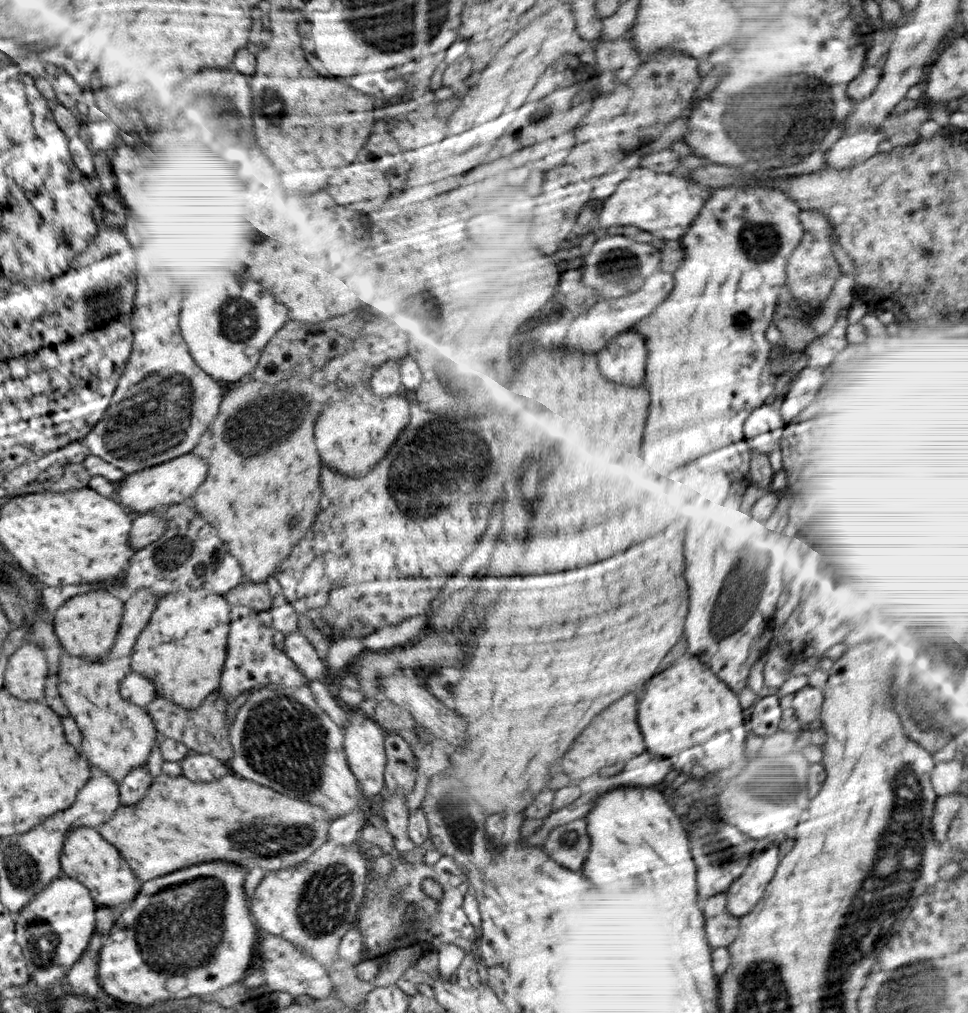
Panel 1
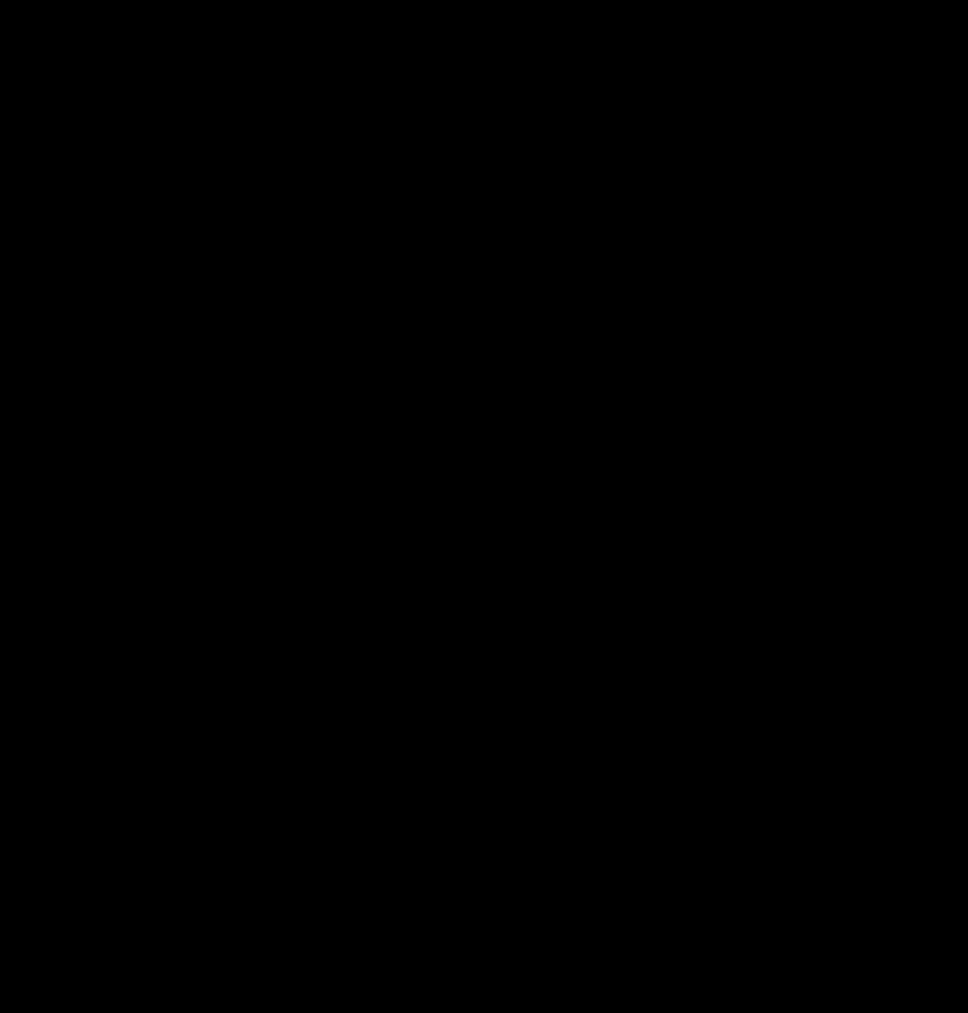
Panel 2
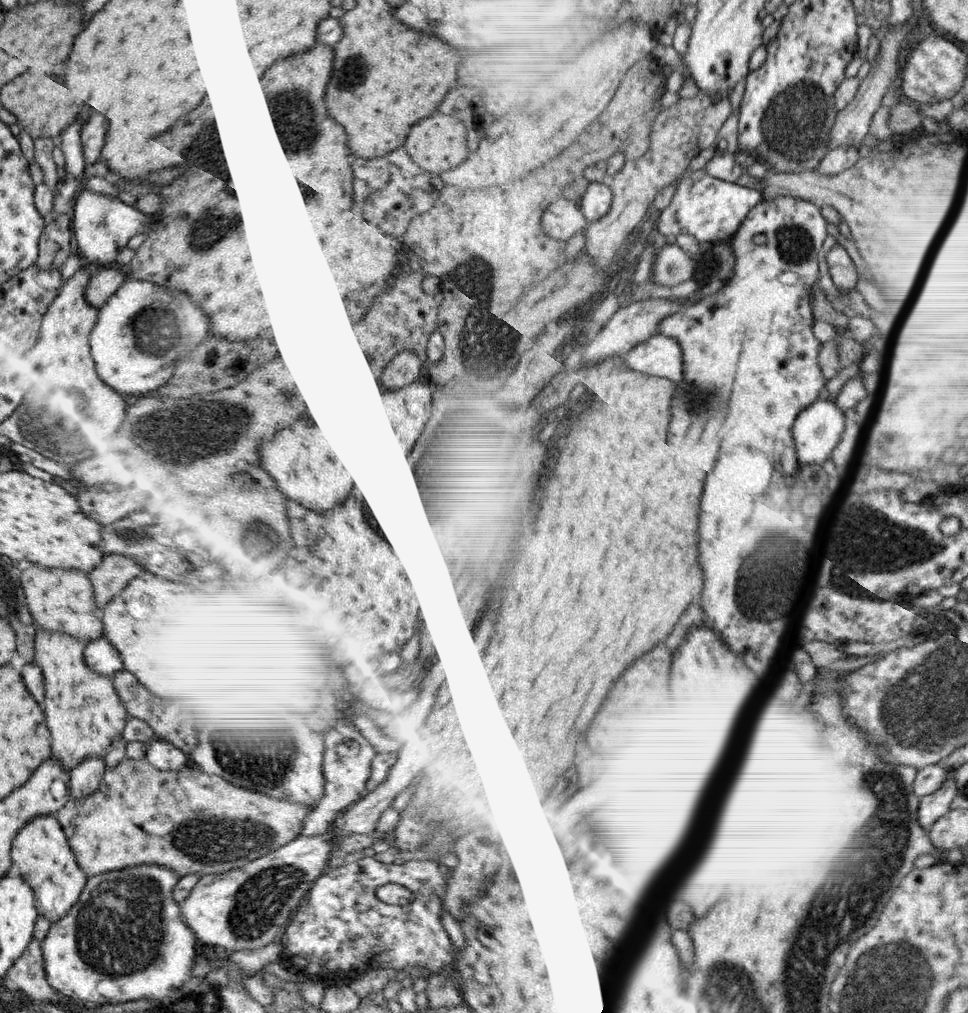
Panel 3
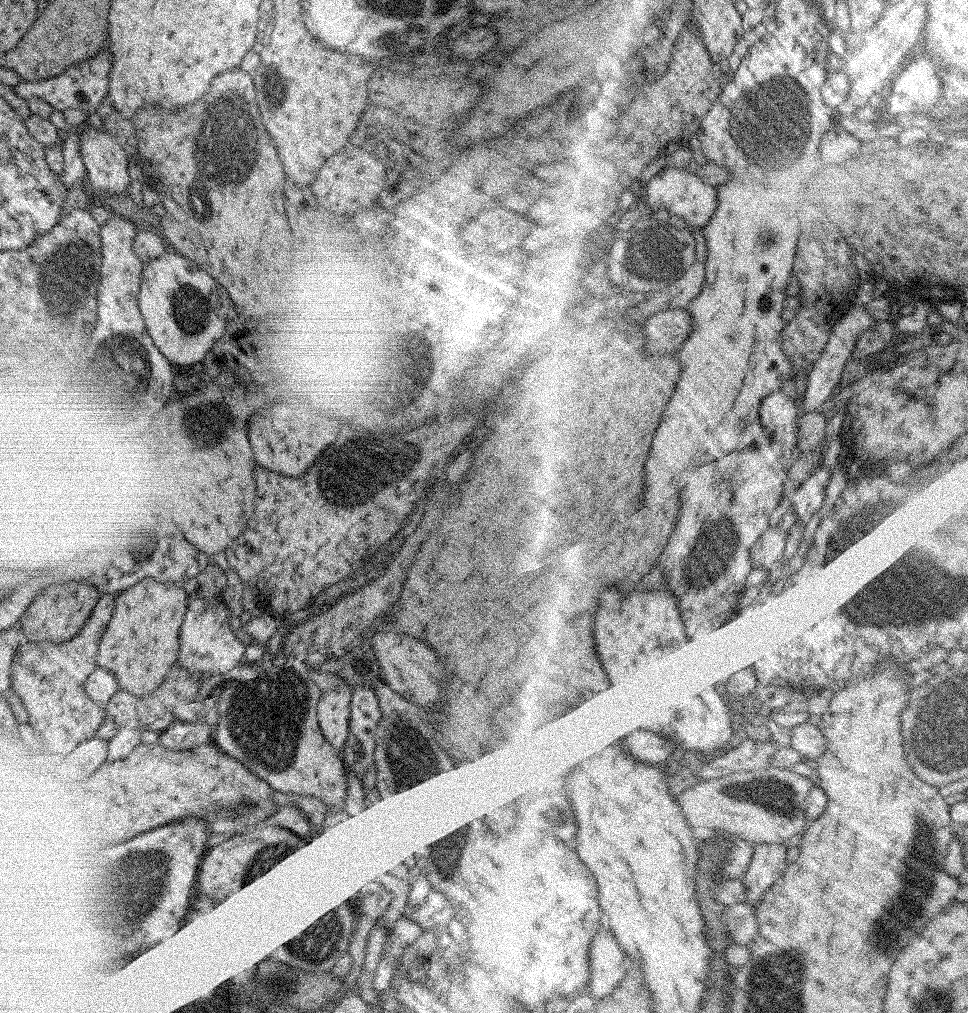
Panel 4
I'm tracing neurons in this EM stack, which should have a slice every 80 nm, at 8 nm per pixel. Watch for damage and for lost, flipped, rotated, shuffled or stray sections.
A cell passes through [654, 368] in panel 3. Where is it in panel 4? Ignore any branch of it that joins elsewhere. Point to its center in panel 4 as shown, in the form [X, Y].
[667, 333]

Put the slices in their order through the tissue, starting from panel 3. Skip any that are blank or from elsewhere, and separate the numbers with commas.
3, 1, 4

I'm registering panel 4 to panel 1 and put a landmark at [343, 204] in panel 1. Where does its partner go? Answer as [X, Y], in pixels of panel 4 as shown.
[331, 205]

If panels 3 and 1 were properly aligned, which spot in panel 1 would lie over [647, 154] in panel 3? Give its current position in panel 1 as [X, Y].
[572, 153]

